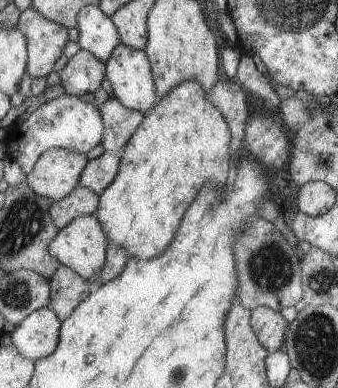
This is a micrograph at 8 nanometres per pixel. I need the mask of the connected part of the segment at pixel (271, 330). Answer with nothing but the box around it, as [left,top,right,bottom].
[250,307,288,353]

